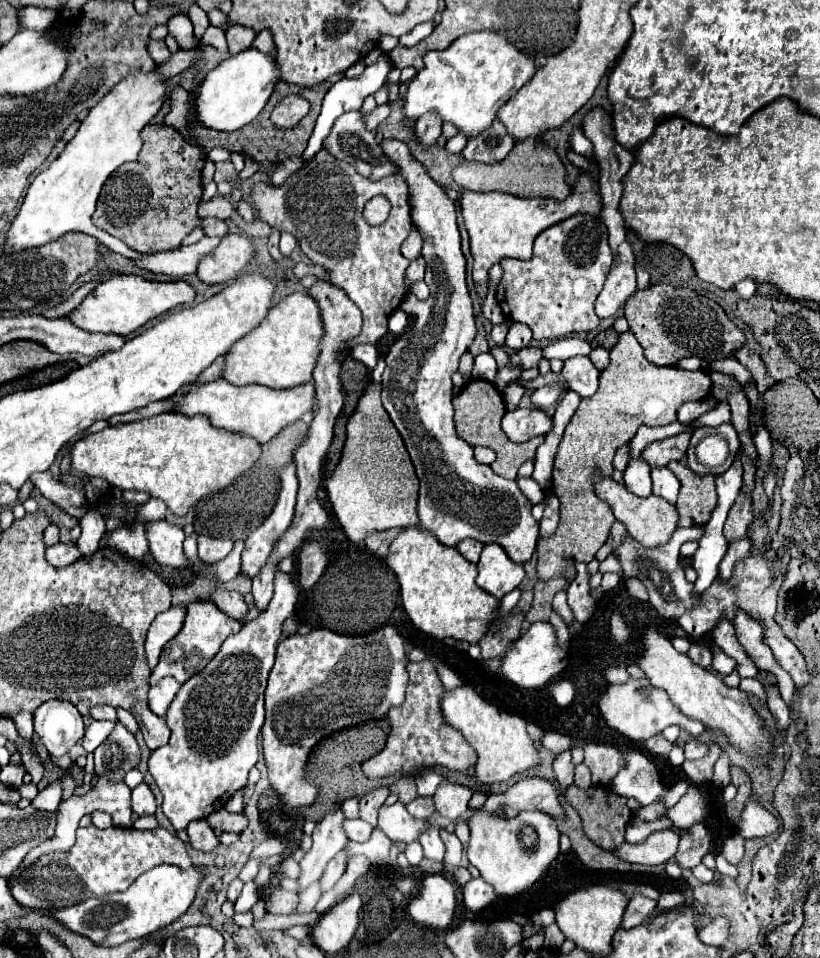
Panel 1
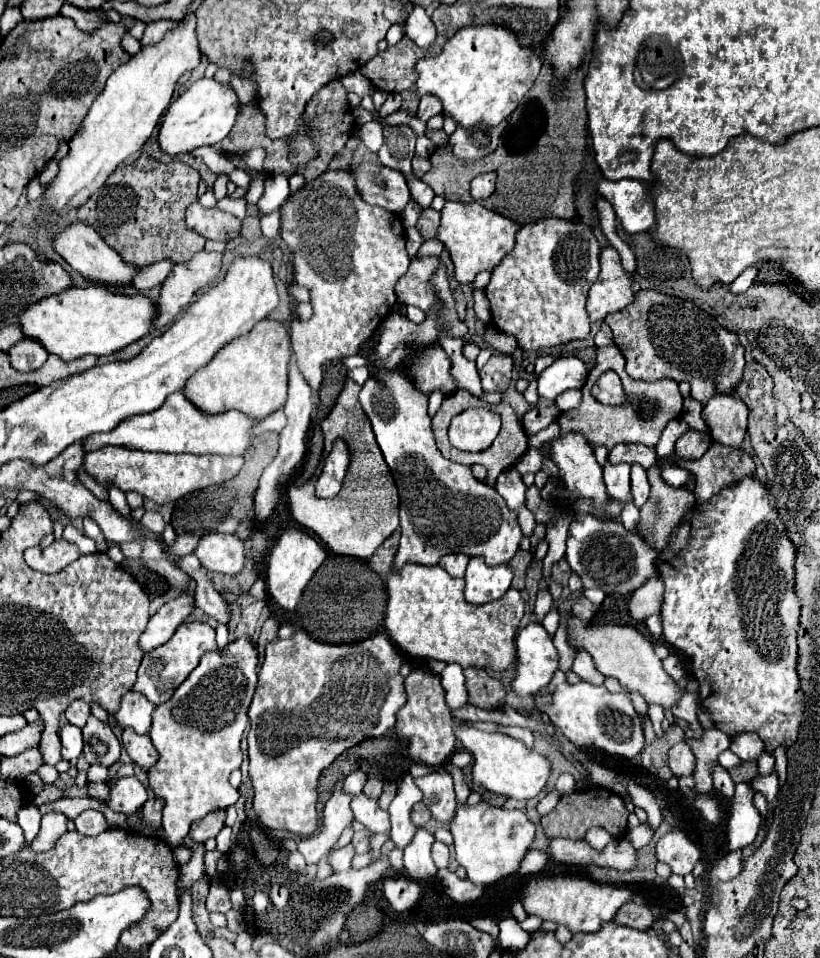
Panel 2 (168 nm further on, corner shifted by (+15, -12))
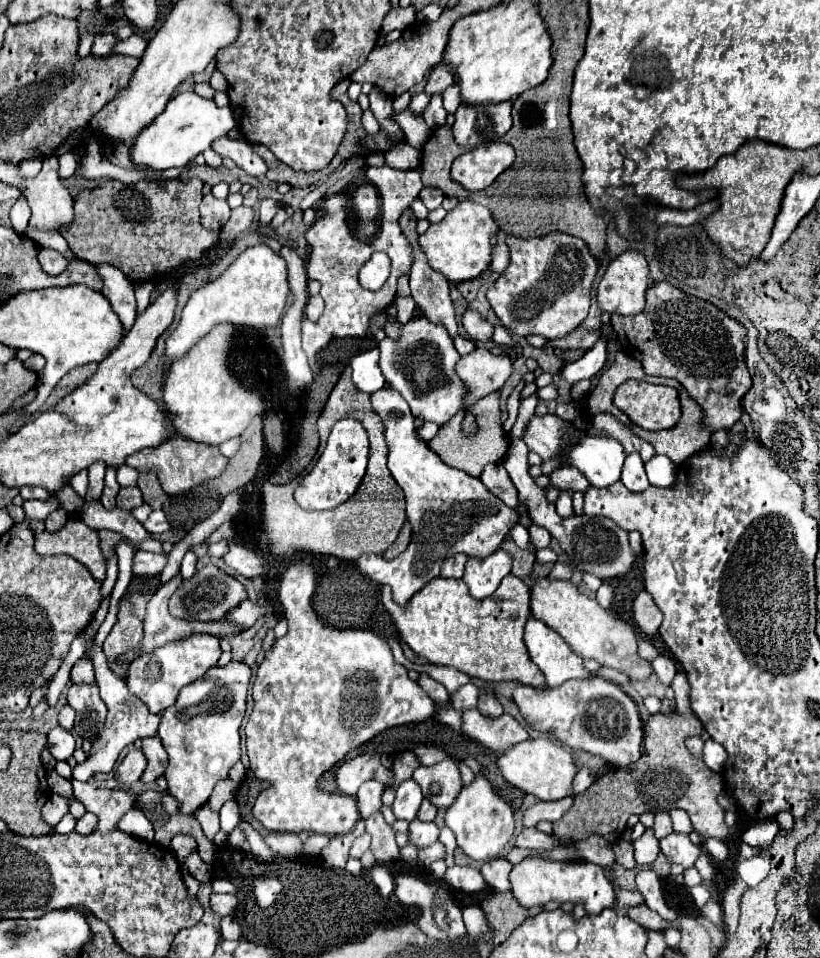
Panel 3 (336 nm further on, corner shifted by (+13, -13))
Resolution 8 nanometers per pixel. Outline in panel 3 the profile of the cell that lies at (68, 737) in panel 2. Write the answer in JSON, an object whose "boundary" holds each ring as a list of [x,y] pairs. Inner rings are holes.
{"boundary":[[[58,725],[48,733],[46,747],[56,761],[66,761],[68,757],[72,757],[76,743],[74,743],[74,737],[70,735],[70,731],[66,731]]]}

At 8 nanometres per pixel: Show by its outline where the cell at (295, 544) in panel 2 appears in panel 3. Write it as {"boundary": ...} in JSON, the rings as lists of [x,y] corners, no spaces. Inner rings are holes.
{"boundary":[[[300,559],[300,561],[288,561],[290,565],[286,565],[282,579],[280,579],[280,591],[278,591],[278,599],[284,607],[284,617],[288,621],[288,633],[278,639],[274,643],[274,647],[266,653],[264,661],[258,667],[256,673],[256,681],[254,681],[254,711],[246,723],[246,747],[248,747],[248,757],[250,757],[250,769],[252,773],[260,779],[260,781],[268,781],[270,787],[264,789],[252,809],[252,815],[272,833],[300,833],[300,831],[310,831],[310,833],[324,833],[324,835],[344,835],[350,833],[356,825],[356,821],[360,819],[358,807],[356,807],[356,799],[348,797],[344,794],[331,794],[321,791],[316,787],[316,781],[322,773],[326,773],[330,767],[334,767],[338,761],[342,761],[348,751],[360,747],[362,743],[370,741],[372,737],[376,737],[378,733],[382,733],[388,727],[396,727],[396,725],[406,725],[406,723],[420,723],[420,721],[428,721],[434,715],[434,701],[430,699],[430,695],[408,677],[408,669],[400,663],[394,661],[392,651],[388,647],[388,643],[384,639],[380,639],[376,633],[372,631],[356,631],[356,629],[336,629],[330,625],[324,625],[320,621],[320,617],[316,615],[314,607],[312,607],[312,595],[314,595],[314,567],[310,561]]]}

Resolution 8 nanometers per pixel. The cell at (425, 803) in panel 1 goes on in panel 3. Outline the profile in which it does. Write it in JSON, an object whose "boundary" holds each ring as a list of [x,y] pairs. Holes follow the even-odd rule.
{"boundary":[[[424,799],[422,807],[418,811],[418,819],[420,821],[434,821],[434,817],[436,817],[436,807],[428,799]]]}

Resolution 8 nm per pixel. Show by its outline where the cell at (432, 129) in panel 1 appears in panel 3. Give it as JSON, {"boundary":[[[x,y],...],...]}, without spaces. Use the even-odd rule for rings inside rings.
{"boundary":[[[440,61],[432,71],[430,71],[430,75],[428,75],[428,83],[426,83],[426,91],[430,93],[430,95],[434,95],[434,93],[442,93],[448,85],[452,85],[454,83],[454,73],[452,73],[452,69],[450,69],[450,65],[448,63],[444,63],[444,61]]]}

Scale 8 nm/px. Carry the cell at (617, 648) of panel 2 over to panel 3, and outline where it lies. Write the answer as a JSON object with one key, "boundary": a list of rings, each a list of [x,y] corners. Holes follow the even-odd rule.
{"boundary":[[[550,577],[536,579],[536,583],[530,587],[530,611],[532,617],[544,621],[548,627],[558,631],[584,659],[596,659],[600,665],[614,667],[626,673],[630,679],[644,681],[652,673],[652,665],[638,657],[638,645],[632,627],[602,609],[596,599],[582,593],[570,581]]]}

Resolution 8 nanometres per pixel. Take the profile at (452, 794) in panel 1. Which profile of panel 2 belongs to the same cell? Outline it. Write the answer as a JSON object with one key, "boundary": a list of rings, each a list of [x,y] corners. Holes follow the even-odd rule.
{"boundary":[[[436,770],[436,772],[430,772],[422,778],[416,778],[416,784],[424,794],[422,802],[432,812],[434,820],[438,820],[440,824],[450,822],[456,814],[456,798],[454,798],[454,788],[452,788],[452,776]]]}

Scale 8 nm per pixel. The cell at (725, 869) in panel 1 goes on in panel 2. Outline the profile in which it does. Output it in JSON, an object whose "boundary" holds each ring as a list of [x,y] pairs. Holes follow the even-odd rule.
{"boundary":[[[730,852],[726,854],[724,858],[720,858],[718,862],[712,864],[710,868],[710,878],[716,878],[716,880],[732,880],[736,878],[744,868],[744,860],[742,860],[742,854],[740,852]]]}

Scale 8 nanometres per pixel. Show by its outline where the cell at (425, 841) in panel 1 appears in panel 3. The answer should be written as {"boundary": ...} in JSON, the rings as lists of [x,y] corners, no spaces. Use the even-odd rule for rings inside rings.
{"boundary":[[[412,779],[404,781],[398,789],[396,789],[396,799],[394,799],[394,805],[392,805],[392,811],[398,819],[406,819],[406,821],[412,821],[416,819],[416,813],[420,809],[420,803],[422,803],[422,791],[418,787],[418,783],[414,783]]]}

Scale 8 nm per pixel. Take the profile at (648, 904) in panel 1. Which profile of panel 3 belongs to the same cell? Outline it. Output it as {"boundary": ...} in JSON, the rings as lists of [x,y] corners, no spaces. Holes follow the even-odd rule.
{"boundary":[[[640,903],[638,907],[630,907],[630,909],[628,909],[628,917],[630,917],[632,921],[636,921],[638,925],[642,925],[644,929],[662,931],[662,929],[666,927],[664,919],[662,919],[658,913],[650,911],[650,909],[646,907],[646,903]]]}

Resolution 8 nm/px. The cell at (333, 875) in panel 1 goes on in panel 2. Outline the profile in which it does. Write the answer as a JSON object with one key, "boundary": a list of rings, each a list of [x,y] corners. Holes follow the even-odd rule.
{"boundary":[[[344,846],[344,848],[338,848],[336,852],[332,852],[330,858],[328,858],[328,864],[332,866],[332,872],[336,874],[336,872],[344,872],[344,870],[348,870],[348,868],[350,868],[350,860],[352,860],[352,856],[354,856],[352,846]]]}

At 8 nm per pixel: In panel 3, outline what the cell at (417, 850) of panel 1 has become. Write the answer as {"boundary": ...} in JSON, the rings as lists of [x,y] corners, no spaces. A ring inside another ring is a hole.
{"boundary":[[[414,819],[410,823],[410,843],[414,847],[426,847],[426,845],[438,841],[438,833],[440,833],[440,829],[436,827],[436,823],[422,823],[418,819]]]}

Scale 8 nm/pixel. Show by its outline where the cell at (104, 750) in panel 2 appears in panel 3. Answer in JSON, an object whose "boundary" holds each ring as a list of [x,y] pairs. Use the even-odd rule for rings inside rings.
{"boundary":[[[70,685],[66,693],[66,703],[74,707],[76,711],[76,721],[74,721],[74,731],[76,733],[98,733],[102,729],[102,723],[106,719],[106,703],[100,699],[98,685]]]}

